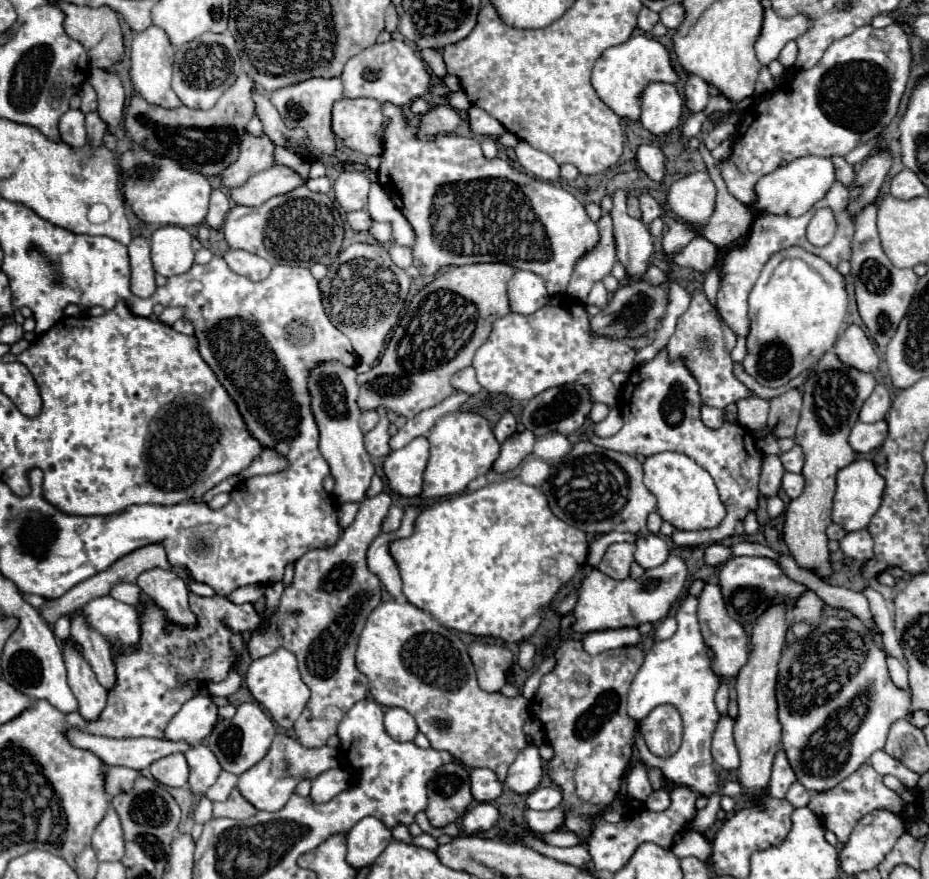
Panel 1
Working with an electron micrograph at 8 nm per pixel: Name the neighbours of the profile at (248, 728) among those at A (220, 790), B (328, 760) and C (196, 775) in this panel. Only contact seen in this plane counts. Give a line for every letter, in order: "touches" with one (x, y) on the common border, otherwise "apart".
A: touches (230, 772)
B: touches (262, 758)
C: touches (214, 755)

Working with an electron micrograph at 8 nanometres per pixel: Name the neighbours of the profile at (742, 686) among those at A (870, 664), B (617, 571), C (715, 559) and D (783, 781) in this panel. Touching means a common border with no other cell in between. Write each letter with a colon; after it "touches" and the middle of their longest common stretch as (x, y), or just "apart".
A: touches (775, 696)
B: apart
C: apart
D: touches (771, 771)

